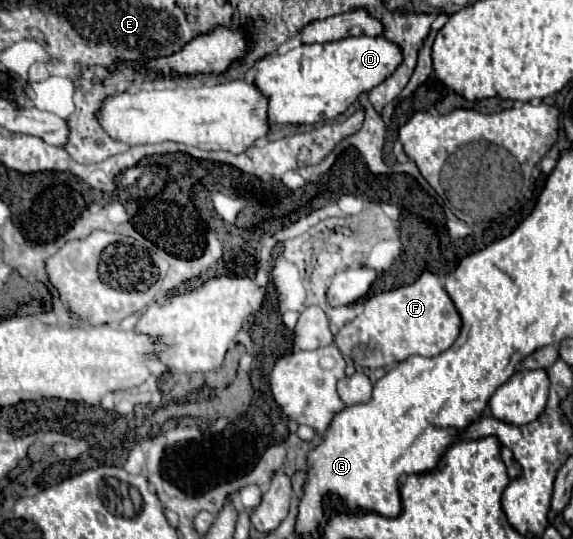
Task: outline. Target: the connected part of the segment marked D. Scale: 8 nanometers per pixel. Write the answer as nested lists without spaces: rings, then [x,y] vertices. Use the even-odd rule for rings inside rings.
[[[348,36],[346,40],[326,42],[326,44],[302,44],[298,48],[288,50],[286,54],[264,56],[256,62],[256,74],[252,84],[260,90],[260,94],[268,100],[268,122],[270,124],[316,124],[322,120],[334,120],[342,114],[360,94],[368,92],[372,86],[378,86],[398,64],[402,62],[402,54],[396,44],[390,44],[382,36]]]

